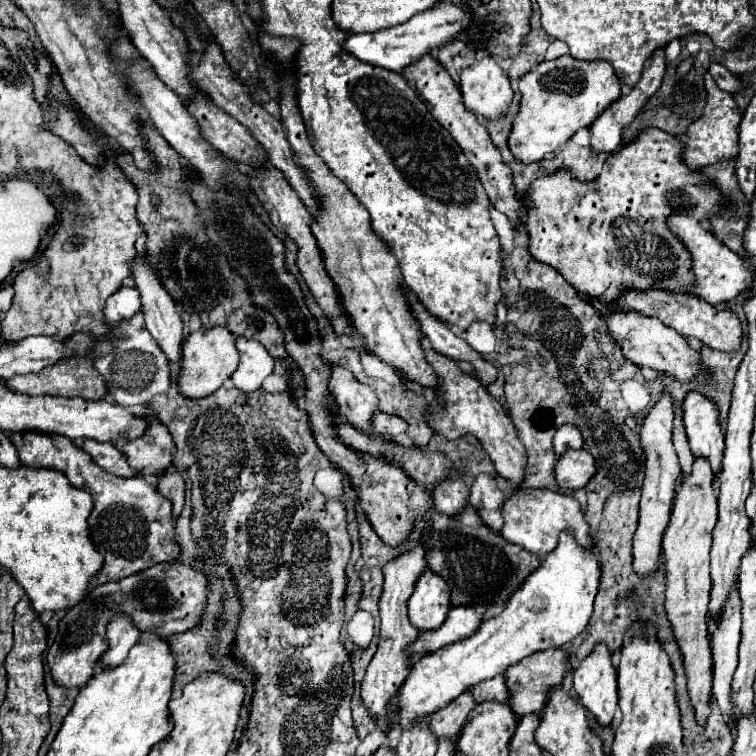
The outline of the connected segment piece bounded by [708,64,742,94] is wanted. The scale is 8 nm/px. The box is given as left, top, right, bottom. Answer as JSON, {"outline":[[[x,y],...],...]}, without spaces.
{"outline":[[[710,64],[708,72],[712,74],[712,78],[716,80],[716,84],[718,84],[720,90],[726,90],[726,92],[734,94],[736,90],[742,88],[742,84],[736,80],[736,76],[730,70],[726,70],[724,66],[720,66],[720,64]]]}

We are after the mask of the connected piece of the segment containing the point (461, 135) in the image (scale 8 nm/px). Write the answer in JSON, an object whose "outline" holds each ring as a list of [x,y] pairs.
{"outline":[[[426,54],[424,58],[420,58],[420,62],[414,62],[412,66],[408,66],[408,70],[404,70],[402,74],[408,80],[408,86],[412,86],[416,90],[416,94],[420,96],[420,100],[428,106],[428,112],[440,122],[440,126],[444,126],[452,138],[460,144],[464,156],[468,158],[468,162],[474,166],[474,170],[478,172],[478,178],[488,194],[488,198],[492,200],[492,204],[504,212],[512,224],[518,220],[518,208],[522,206],[522,202],[516,198],[516,190],[512,186],[512,172],[510,168],[502,162],[502,156],[498,152],[498,148],[490,142],[490,136],[484,128],[484,124],[480,120],[476,120],[476,116],[472,112],[468,112],[462,104],[462,96],[458,86],[452,82],[452,76],[448,74],[448,70],[432,56]]]}

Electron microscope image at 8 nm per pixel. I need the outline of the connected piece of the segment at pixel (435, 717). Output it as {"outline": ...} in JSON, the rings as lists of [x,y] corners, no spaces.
{"outline":[[[470,692],[460,694],[454,702],[450,702],[446,708],[438,710],[436,714],[432,714],[430,722],[428,722],[428,730],[432,730],[436,734],[436,738],[454,738],[460,734],[462,726],[468,720],[470,710],[474,708],[474,700],[470,696]]]}

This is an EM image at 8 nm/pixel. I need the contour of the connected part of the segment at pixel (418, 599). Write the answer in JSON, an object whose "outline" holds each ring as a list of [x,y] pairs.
{"outline":[[[424,572],[416,582],[416,590],[408,600],[408,618],[422,630],[436,630],[446,620],[450,604],[448,584],[434,572]]]}

